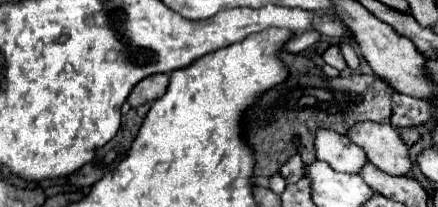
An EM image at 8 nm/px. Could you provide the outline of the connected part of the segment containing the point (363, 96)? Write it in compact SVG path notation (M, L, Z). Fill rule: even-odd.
M282 53L280 59L290 67L288 81L264 93L260 101L248 109L244 119L244 137L256 149L256 175L270 179L280 173L280 165L284 165L288 157L300 151L304 165L312 165L312 161L316 161L314 139L318 129L334 129L346 135L346 129L360 121L390 121L390 99L396 91L380 77L348 73L328 79L322 69L302 53ZM294 139L298 139L298 143L294 143Z

